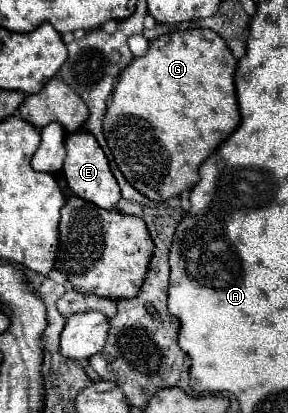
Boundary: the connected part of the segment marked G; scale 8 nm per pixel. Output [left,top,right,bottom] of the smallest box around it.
[103,29,239,201]

